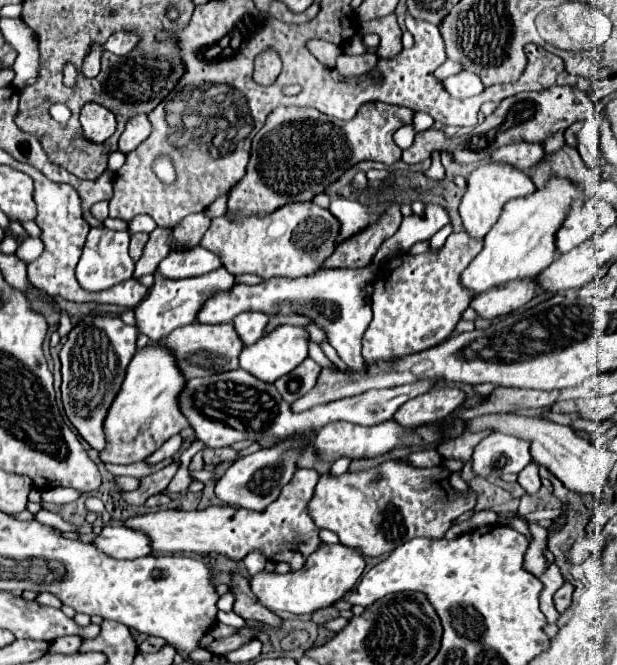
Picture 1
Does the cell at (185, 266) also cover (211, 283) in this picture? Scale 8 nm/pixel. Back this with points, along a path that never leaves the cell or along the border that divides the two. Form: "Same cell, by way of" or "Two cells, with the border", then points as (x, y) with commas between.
Two cells, with the border (156, 272), (174, 280), (193, 279), (193, 277), (217, 271), (222, 266)

